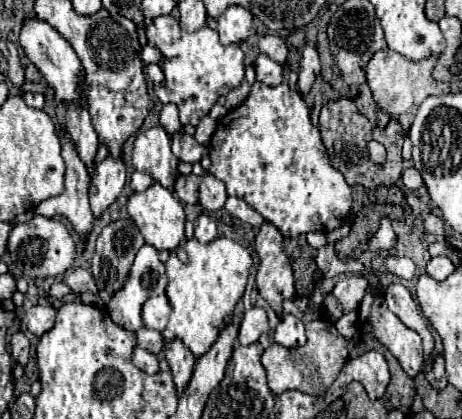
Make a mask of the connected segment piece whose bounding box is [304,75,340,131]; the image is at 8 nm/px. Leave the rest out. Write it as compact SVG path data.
M321 75L315 80L314 87L310 89L310 93L304 97L306 105L308 105L308 111L310 111L310 121L312 125L319 131L319 115L322 105L329 100L337 100L340 97L339 93L324 79Z

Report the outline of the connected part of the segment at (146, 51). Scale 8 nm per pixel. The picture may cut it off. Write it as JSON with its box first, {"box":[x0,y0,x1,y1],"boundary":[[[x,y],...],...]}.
{"box":[140,45,164,65],"boundary":[[[150,45],[142,47],[140,57],[142,57],[142,63],[146,63],[146,65],[148,63],[162,63],[164,61],[164,55],[156,47],[150,47]]]}

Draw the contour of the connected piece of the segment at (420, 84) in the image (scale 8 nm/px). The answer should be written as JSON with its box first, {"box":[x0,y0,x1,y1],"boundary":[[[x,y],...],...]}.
{"box":[366,49,440,131],"boundary":[[[382,49],[370,59],[366,67],[366,81],[374,95],[378,109],[388,113],[390,119],[398,121],[404,131],[410,129],[420,103],[426,97],[440,93],[440,87],[432,77],[432,69],[436,61],[438,61],[436,57],[428,57],[424,61],[408,61],[406,57],[400,57],[398,53],[394,53],[392,49]]]}

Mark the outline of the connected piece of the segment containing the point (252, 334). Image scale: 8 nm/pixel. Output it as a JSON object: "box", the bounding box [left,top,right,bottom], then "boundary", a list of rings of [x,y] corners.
{"box":[238,307,270,345],"boundary":[[[252,307],[252,309],[244,311],[238,341],[240,341],[240,345],[252,345],[268,331],[270,331],[270,327],[268,327],[266,311],[262,307]]]}

